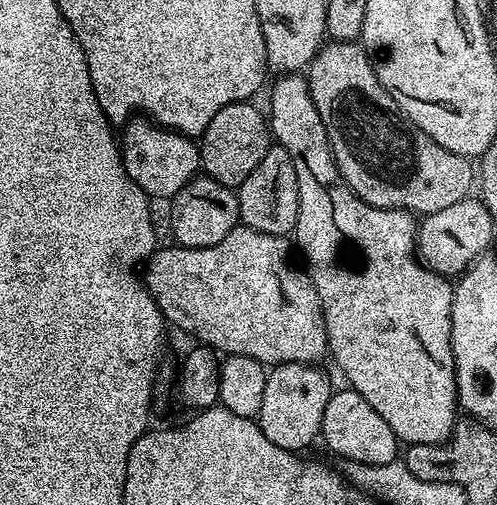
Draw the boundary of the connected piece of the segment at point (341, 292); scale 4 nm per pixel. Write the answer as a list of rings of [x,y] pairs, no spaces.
[[[282,73],[277,76],[278,80],[274,84],[271,82],[270,87],[270,111],[268,110],[268,122],[270,124],[270,133],[273,142],[277,146],[283,147],[296,165],[296,181],[298,182],[298,223],[293,229],[293,234],[298,235],[296,247],[302,250],[302,255],[306,258],[304,262],[305,270],[314,282],[316,293],[322,302],[322,312],[326,322],[326,341],[328,344],[329,354],[334,355],[334,363],[340,370],[346,374],[349,386],[380,417],[384,417],[384,422],[388,424],[388,429],[396,433],[396,437],[403,444],[409,445],[419,443],[428,445],[429,443],[445,443],[451,435],[454,434],[456,420],[460,415],[458,405],[458,386],[456,385],[456,373],[454,372],[454,354],[452,353],[452,301],[454,300],[454,288],[451,280],[444,275],[438,275],[435,271],[430,271],[423,267],[416,254],[416,219],[411,212],[401,211],[400,209],[380,209],[360,201],[352,193],[352,189],[342,180],[338,173],[338,166],[334,160],[334,154],[330,148],[330,142],[326,136],[324,125],[320,121],[320,113],[316,113],[316,105],[310,96],[310,84],[307,76],[302,73]]]

